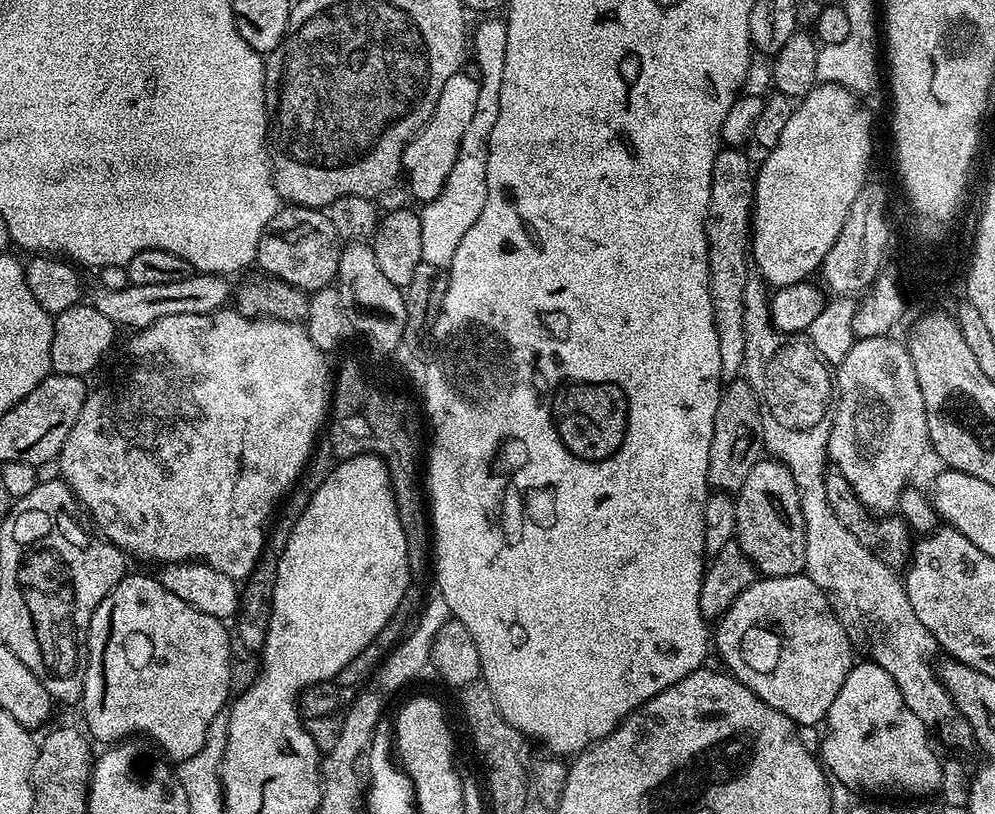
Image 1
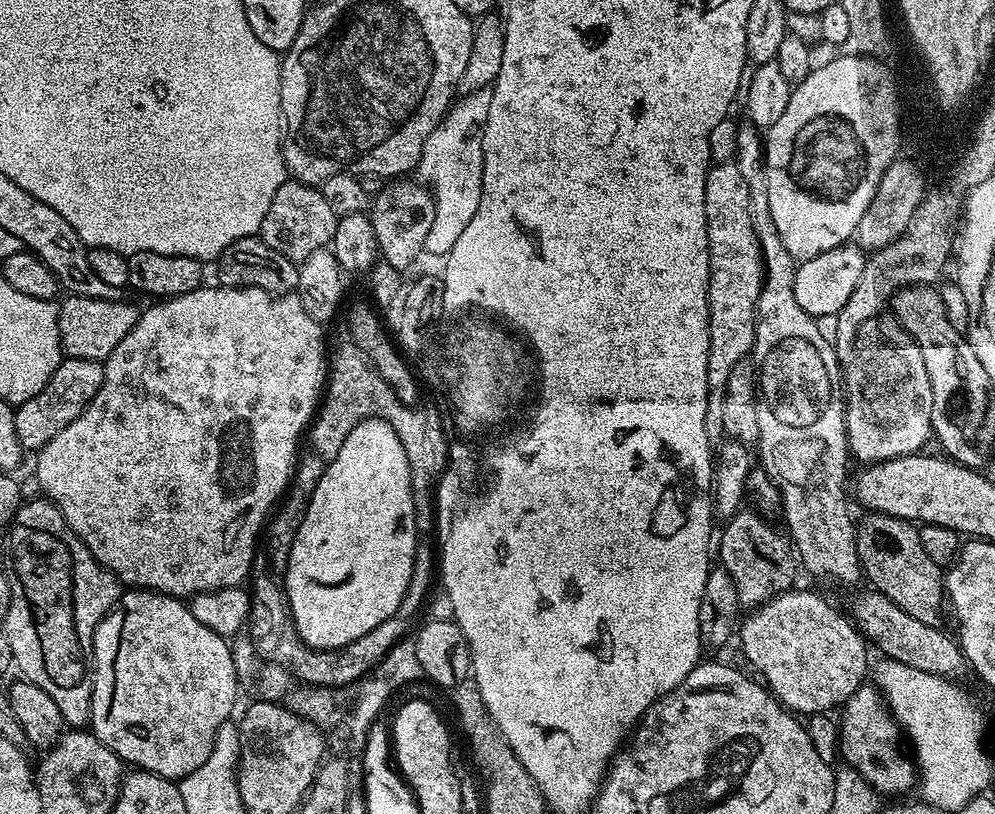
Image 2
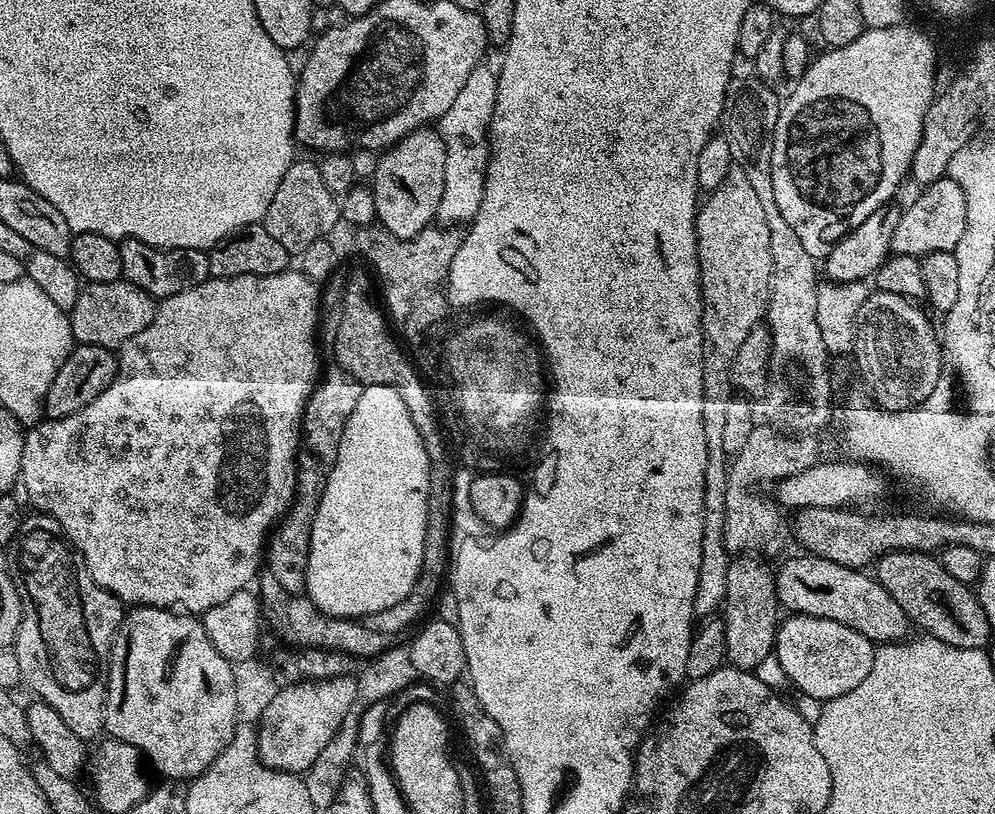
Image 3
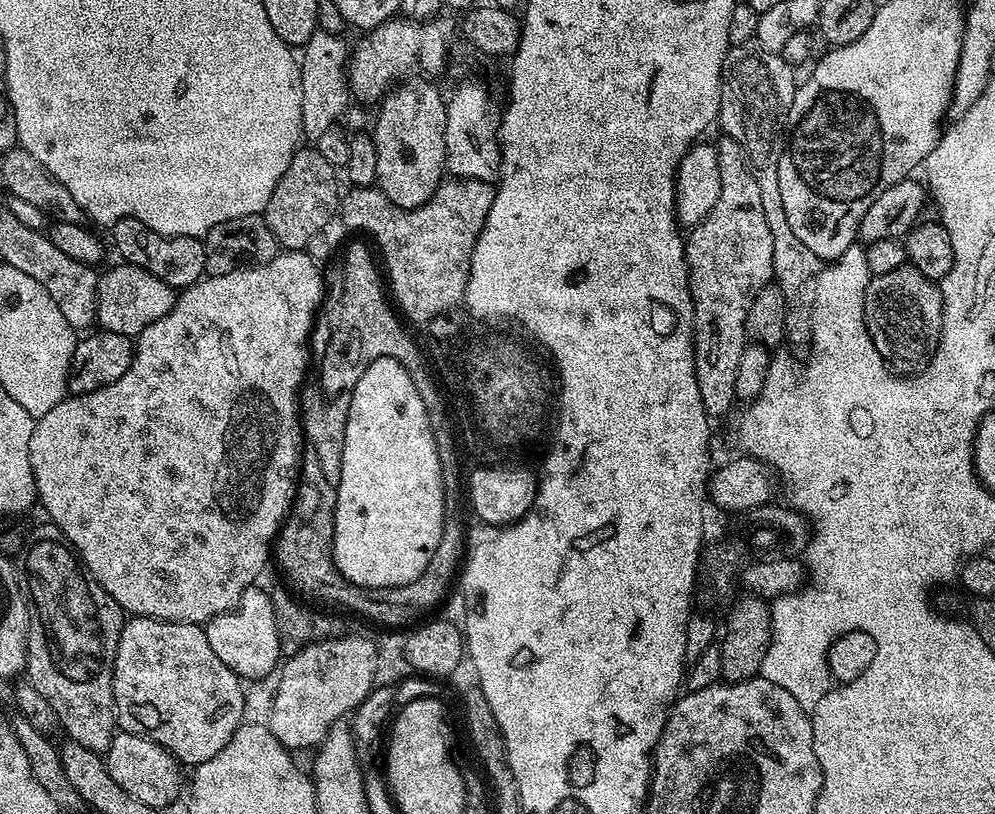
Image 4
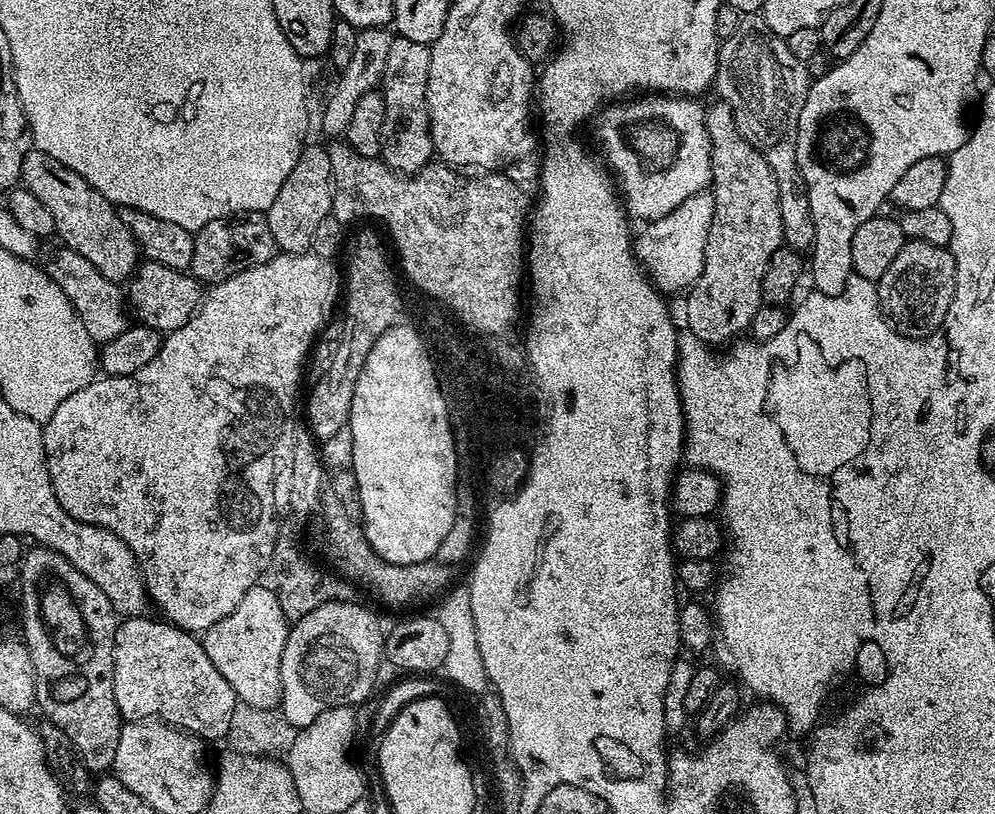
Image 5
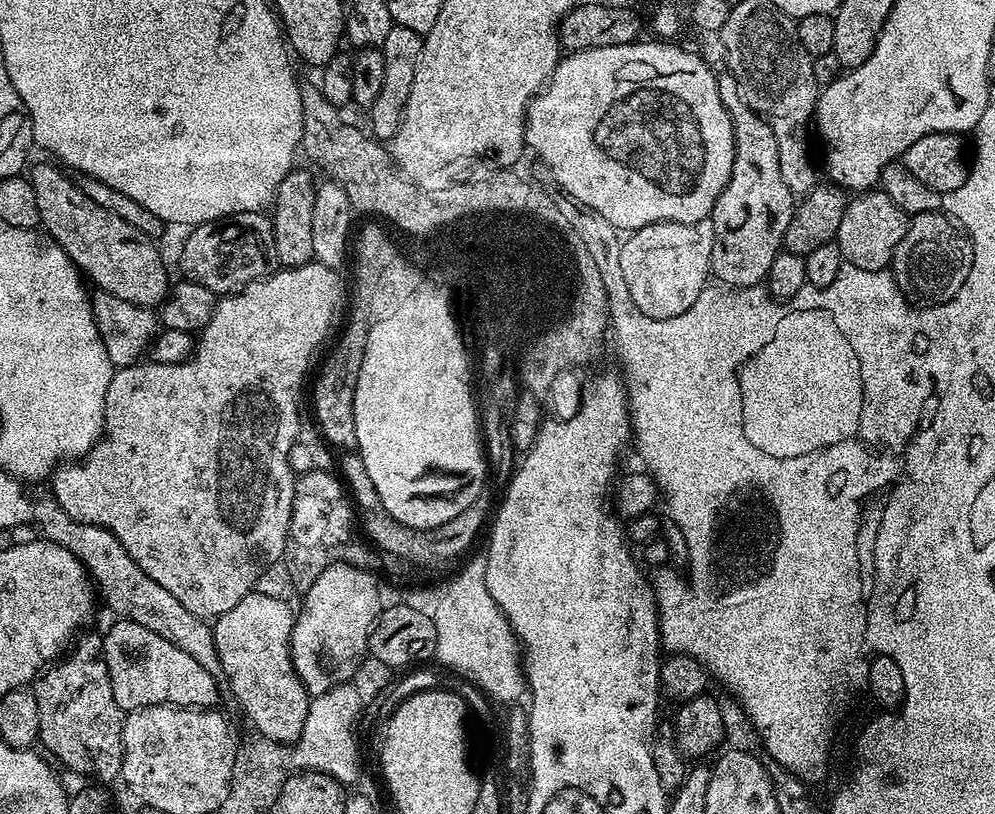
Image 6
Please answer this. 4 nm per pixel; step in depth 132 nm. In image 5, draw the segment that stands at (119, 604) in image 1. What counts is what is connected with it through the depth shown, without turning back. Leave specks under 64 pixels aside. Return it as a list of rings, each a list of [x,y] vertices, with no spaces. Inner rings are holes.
[[[151,615],[130,616],[121,619],[116,626],[116,637],[114,638],[114,698],[118,702],[118,710],[121,717],[125,721],[134,720],[150,720],[158,719],[164,721],[165,724],[172,725],[173,728],[182,728],[186,732],[192,733],[193,736],[199,736],[205,742],[211,740],[223,741],[227,737],[230,730],[230,718],[234,712],[234,708],[238,703],[234,690],[230,686],[230,682],[226,682],[226,678],[222,678],[222,674],[218,674],[218,666],[214,666],[214,662],[210,662],[210,658],[206,654],[203,643],[193,633],[184,632],[181,628],[177,628],[174,624],[169,624],[163,618],[155,618],[151,620]]]

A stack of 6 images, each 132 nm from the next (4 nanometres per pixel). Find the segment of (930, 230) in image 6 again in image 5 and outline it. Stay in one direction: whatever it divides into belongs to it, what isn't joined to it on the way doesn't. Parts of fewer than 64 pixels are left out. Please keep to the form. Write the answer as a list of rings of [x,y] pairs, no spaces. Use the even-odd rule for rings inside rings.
[[[905,239],[898,258],[890,262],[878,282],[880,307],[902,336],[923,340],[931,336],[946,318],[956,285],[956,257],[948,248],[930,246],[930,242]]]

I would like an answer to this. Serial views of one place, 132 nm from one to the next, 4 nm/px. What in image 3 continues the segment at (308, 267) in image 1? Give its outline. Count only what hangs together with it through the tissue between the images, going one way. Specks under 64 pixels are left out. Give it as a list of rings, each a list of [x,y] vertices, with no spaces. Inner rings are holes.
[[[315,159],[293,160],[290,170],[282,174],[282,182],[278,182],[278,190],[274,190],[274,198],[270,198],[270,206],[263,218],[267,232],[282,242],[282,246],[290,254],[303,252],[310,242],[324,236],[338,222],[338,200],[330,190],[326,190],[326,182],[322,182],[319,163]]]

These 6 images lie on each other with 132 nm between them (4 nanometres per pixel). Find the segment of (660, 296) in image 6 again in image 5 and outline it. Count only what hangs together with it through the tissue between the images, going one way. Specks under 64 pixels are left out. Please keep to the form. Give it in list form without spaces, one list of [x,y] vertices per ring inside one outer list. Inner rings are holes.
[[[705,190],[698,194],[690,194],[690,198],[686,198],[686,202],[670,210],[670,214],[641,227],[644,229],[638,232],[634,240],[636,254],[661,292],[683,293],[692,287],[704,265],[710,222],[714,222],[714,198],[711,191]]]

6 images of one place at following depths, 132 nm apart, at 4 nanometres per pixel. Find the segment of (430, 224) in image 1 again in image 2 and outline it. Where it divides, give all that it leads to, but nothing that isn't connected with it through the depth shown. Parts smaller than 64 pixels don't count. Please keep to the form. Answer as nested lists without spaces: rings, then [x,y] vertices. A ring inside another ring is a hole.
[[[487,87],[464,92],[461,97],[448,109],[430,138],[426,138],[426,146],[422,146],[420,160],[414,169],[416,183],[427,188],[434,201],[434,223],[430,225],[430,234],[426,234],[424,252],[439,258],[447,257],[462,230],[470,226],[470,218],[478,211],[478,202],[482,202],[484,193],[484,131],[492,90]]]

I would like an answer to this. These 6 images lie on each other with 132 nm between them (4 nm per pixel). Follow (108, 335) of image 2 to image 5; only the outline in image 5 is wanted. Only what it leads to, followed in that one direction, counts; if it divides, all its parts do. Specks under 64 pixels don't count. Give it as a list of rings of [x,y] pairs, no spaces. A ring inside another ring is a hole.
[[[153,260],[137,263],[126,284],[126,300],[135,319],[162,334],[178,330],[178,326],[185,324],[196,313],[205,295],[205,289],[195,276],[187,271],[170,270],[170,266],[162,266]]]

